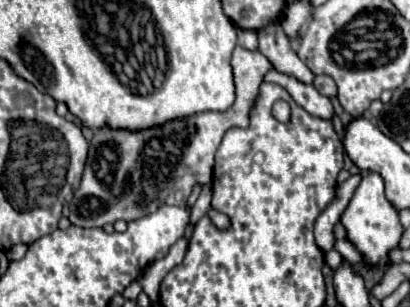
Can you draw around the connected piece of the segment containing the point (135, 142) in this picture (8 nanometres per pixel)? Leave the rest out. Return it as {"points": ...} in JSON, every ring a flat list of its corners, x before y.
{"points":[[233,50,233,74,237,100,227,112,201,112,179,120,169,120,161,126,145,130,99,128,89,142,89,156,81,186,69,202,69,220,75,226,99,228,115,220,137,220,137,216,155,212,163,204,183,206,195,184,207,184,213,176,213,156,221,144,221,136,231,126,249,126,249,108,257,98,257,88,263,76,273,66,259,50]]}

